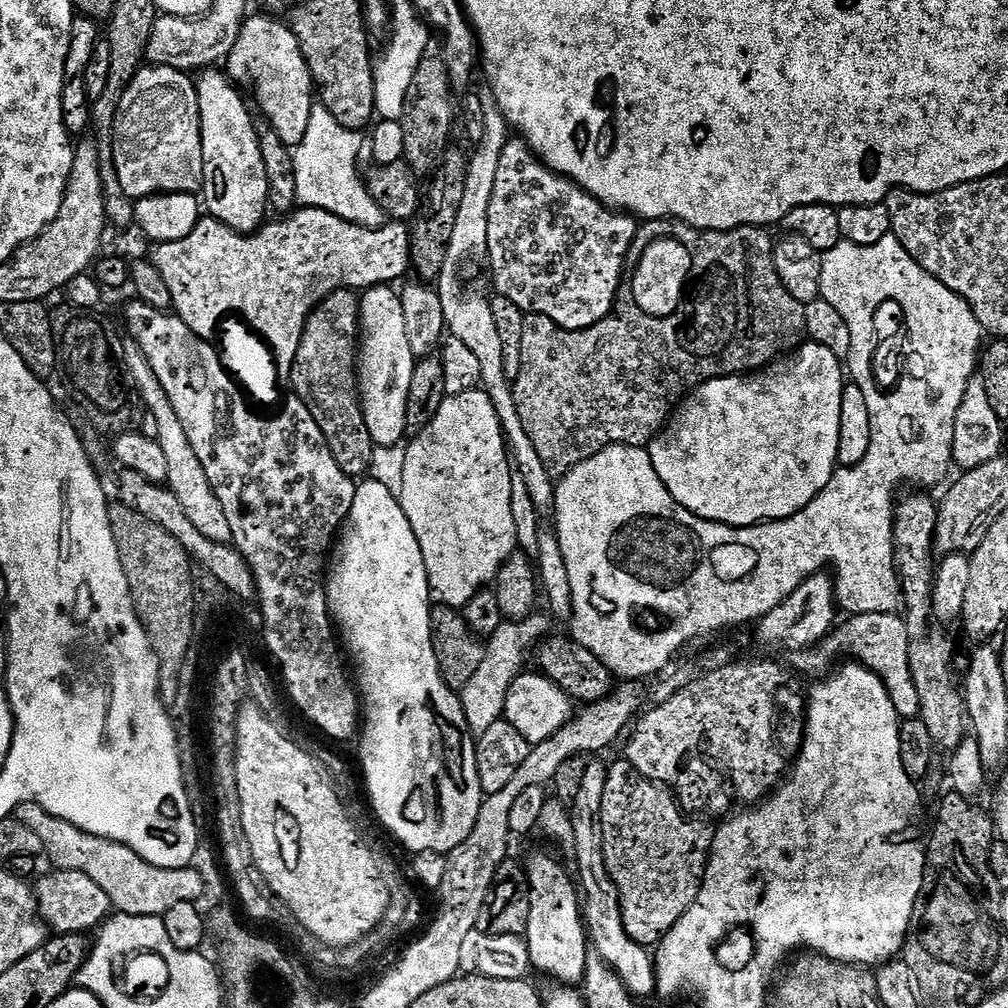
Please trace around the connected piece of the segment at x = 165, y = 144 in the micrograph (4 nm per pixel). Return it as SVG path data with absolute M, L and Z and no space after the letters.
M144 66L136 73L130 86L122 94L118 114L112 127L111 167L118 174L124 196L137 201L143 196L159 196L161 192L199 193L204 187L204 163L202 162L202 134L200 111L196 97L196 85L187 72L173 68Z

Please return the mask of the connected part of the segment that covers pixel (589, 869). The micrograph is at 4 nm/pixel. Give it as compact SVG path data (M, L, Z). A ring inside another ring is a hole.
M588 764L580 776L580 785L576 788L576 801L570 804L578 884L582 889L582 911L584 927L588 930L591 951L597 952L601 960L606 961L618 974L618 978L628 987L633 997L653 995L656 992L656 965L654 956L645 945L634 942L626 934L622 922L622 902L614 878L606 866L606 854L602 842L602 794L606 794L608 768L600 764Z

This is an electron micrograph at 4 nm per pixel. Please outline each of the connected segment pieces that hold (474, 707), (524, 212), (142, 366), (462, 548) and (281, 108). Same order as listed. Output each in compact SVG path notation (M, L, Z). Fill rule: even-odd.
M531 619L509 620L493 636L487 637L482 666L478 666L474 678L466 682L466 686L459 693L460 701L466 714L466 722L473 733L479 734L490 730L496 720L501 719L506 706L506 694L512 683L525 671L524 659L529 659L530 644L528 648L528 635L532 632Z
M510 138L498 163L498 172L495 175L493 196L490 198L489 206L489 238L486 245L486 259L492 263L492 280L496 283L496 288L513 304L516 308L521 308L521 313L534 316L545 316L554 321L560 328L565 328L573 332L594 326L602 322L607 316L612 315L620 292L620 279L624 276L624 263L628 260L628 251L632 248L632 243L636 240L637 217L621 212L615 208L609 208L601 200L595 200L585 188L579 188L572 180L566 176L559 176L552 171L535 152L530 145L522 138Z
M125 343L124 357L126 358L127 368L136 382L136 388L140 392L145 409L147 412L153 413L157 419L157 440L162 450L165 451L168 487L178 498L178 502L182 503L182 508L186 511L186 516L190 522L194 523L194 526L206 538L210 538L216 544L231 543L233 531L230 529L230 522L227 521L226 510L223 509L222 502L219 502L210 486L205 468L199 462L197 454L194 453L194 448L190 445L186 430L183 429L182 422L179 421L178 414L174 411L173 403L170 402L169 395L166 394L160 376L157 375L154 368L149 366L148 359L137 343Z
M484 390L445 396L442 406L438 406L438 414L434 414L434 422L415 433L414 439L406 448L399 502L418 538L433 601L460 610L474 594L485 591L495 581L500 567L514 551L516 536L511 513L514 468L510 463L510 448L494 404Z
M252 14L249 15L247 19L245 19L242 30L238 34L238 42L234 42L234 50L230 50L230 54L228 55L228 59L226 61L226 75L228 79L237 86L245 86L244 84L252 84L252 92L254 95L256 95L256 100L258 103L260 103L261 110L264 111L264 114L262 114L263 119L272 124L272 128L274 129L274 131L277 132L278 138L281 139L281 142L284 143L285 146L287 146L291 150L295 150L302 142L302 138L306 138L306 130L310 126L310 114L312 113L314 107L314 85L312 83L312 72L308 68L306 58L304 57L304 55L302 54L302 50L300 49L300 39L296 37L296 34L292 31L291 27L289 27L289 25L285 23L285 21L283 24L282 21L275 20L275 18L272 17L275 15L264 15L268 16L255 16L255 14Z

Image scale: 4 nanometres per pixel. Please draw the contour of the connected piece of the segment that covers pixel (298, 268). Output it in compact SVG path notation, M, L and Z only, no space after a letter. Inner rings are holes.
M301 207L299 210L293 211L291 214L285 215L276 221L278 221L277 224L268 222L257 228L255 232L245 234L243 232L235 232L233 228L226 227L220 220L202 218L196 223L194 230L190 234L186 234L186 238L175 240L174 242L166 242L165 244L156 244L153 247L152 254L150 254L150 261L158 268L162 278L165 279L168 289L170 289L172 308L178 313L180 320L186 322L186 326L190 326L191 331L209 333L212 325L216 322L216 317L220 316L220 313L233 308L242 308L248 316L252 317L252 320L255 320L255 324L259 325L264 333L267 333L269 340L272 340L276 348L279 349L283 365L287 366L289 365L289 360L292 360L293 353L297 351L300 330L306 326L312 309L317 304L321 304L330 294L334 294L343 287L353 290L367 290L377 286L388 286L396 282L392 280L400 280L407 272L410 272L412 268L412 234L409 225L404 222L389 222L383 228L363 228L357 224L346 222L326 210L318 210L317 208Z

